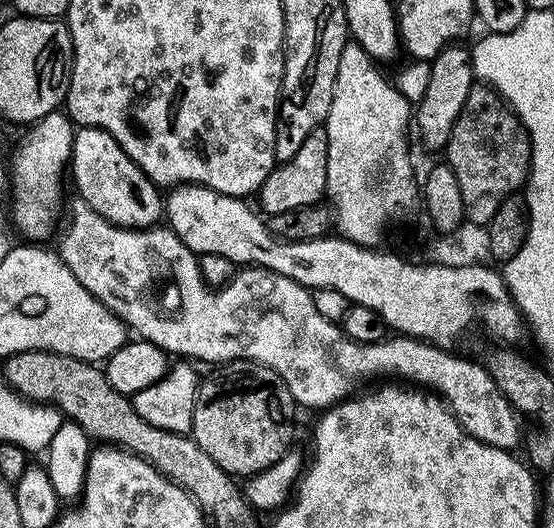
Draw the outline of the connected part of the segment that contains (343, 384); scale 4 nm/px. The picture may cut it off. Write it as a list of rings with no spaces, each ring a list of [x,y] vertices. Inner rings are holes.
[[[200,266],[196,273],[164,273],[164,277],[148,277],[140,289],[140,319],[141,326],[148,329],[146,339],[169,356],[213,365],[227,365],[231,361],[257,361],[259,365],[265,365],[283,379],[297,406],[323,411],[329,405],[353,396],[359,381],[393,373],[396,376],[393,378],[401,382],[439,395],[455,415],[457,423],[474,439],[509,451],[515,450],[520,441],[521,418],[481,362],[479,365],[476,361],[455,357],[455,352],[403,335],[392,335],[369,345],[351,341],[337,322],[318,315],[312,293],[284,271],[244,267],[223,285],[209,285]]]

